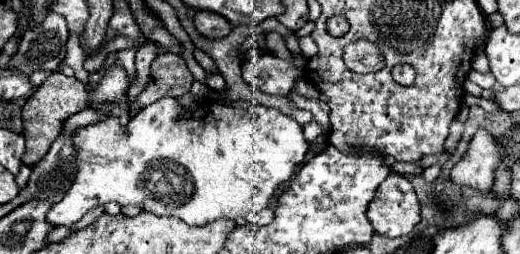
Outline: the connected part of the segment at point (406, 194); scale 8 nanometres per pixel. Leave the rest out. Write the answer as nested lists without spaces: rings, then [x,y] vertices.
[[[390,173],[374,193],[366,211],[374,231],[386,237],[400,237],[420,223],[420,203],[412,183],[398,173]]]

